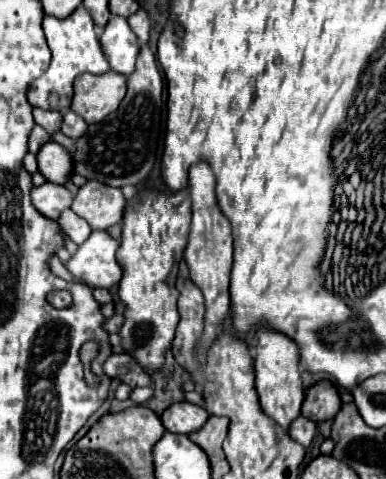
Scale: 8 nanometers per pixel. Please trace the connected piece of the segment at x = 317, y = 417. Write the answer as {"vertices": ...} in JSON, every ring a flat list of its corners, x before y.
{"vertices":[[321,381,307,389,301,413,307,419,319,423,325,419,333,419,339,409,341,409,341,399,335,385,331,385,329,381]]}

